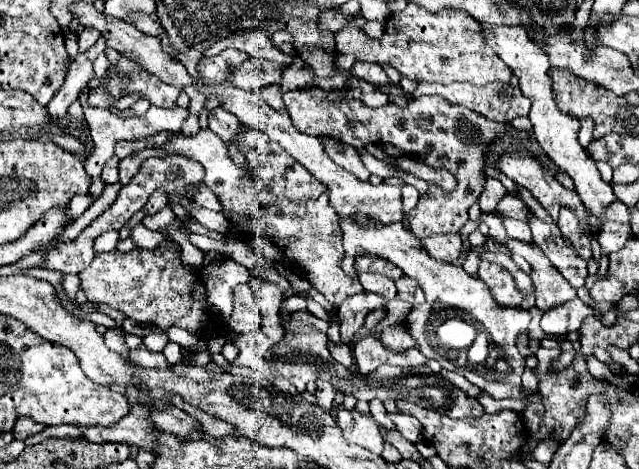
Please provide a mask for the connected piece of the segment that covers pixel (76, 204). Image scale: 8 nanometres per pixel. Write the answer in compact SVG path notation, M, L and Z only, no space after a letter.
M81 195L81 197L75 197L71 203L69 203L69 215L71 215L71 221L75 221L79 215L83 215L89 207L91 207L91 203L93 203L95 199L91 197L91 195Z

